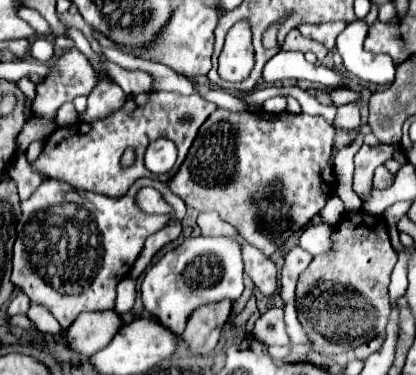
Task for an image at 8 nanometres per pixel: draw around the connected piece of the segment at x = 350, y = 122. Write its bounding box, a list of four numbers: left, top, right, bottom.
[337,103,359,127]

